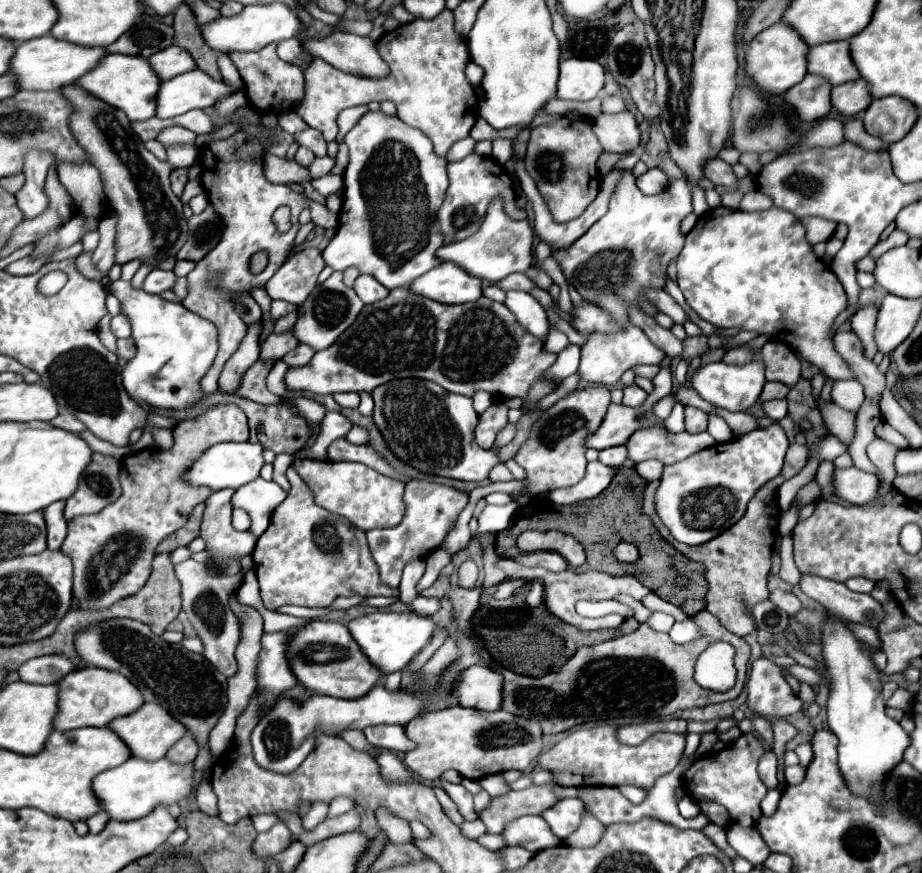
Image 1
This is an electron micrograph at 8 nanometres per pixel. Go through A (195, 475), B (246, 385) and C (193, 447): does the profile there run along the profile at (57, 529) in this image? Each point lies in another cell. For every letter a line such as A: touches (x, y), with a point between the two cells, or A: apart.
A: apart
B: apart
C: touches (66, 533)

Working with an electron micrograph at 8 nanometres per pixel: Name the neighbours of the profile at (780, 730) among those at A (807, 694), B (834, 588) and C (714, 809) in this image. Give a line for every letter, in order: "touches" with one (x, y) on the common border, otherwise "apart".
A: apart
B: apart
C: apart

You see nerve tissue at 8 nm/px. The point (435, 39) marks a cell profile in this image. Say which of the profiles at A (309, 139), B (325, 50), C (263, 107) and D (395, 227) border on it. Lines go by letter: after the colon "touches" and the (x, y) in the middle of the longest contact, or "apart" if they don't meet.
A: touches (320, 133)
B: touches (354, 73)
C: touches (304, 88)
D: touches (423, 133)

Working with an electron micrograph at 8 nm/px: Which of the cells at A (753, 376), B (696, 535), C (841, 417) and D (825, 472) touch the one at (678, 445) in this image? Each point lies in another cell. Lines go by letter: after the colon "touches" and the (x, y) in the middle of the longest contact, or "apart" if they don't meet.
A: apart
B: touches (690, 455)
C: apart
D: apart

